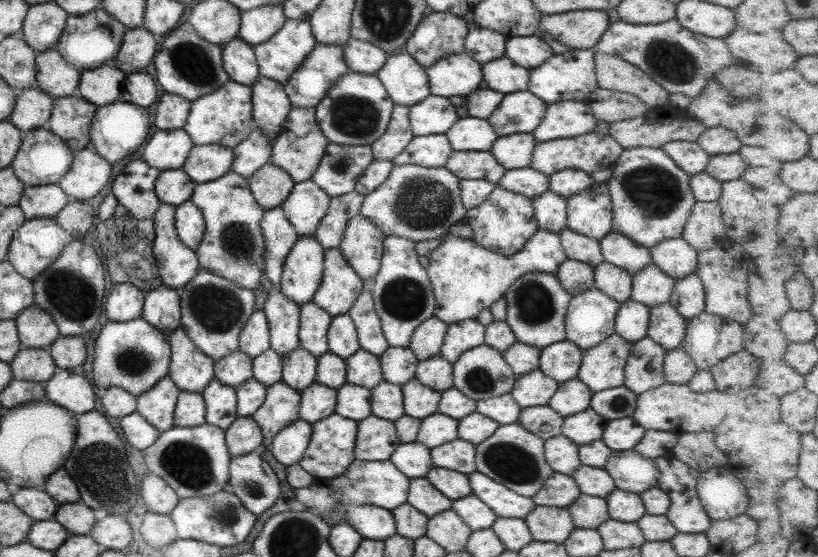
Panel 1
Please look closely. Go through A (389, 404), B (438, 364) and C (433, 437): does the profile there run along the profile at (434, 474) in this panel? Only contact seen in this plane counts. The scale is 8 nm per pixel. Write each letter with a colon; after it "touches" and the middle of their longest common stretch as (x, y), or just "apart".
A: apart
B: apart
C: apart

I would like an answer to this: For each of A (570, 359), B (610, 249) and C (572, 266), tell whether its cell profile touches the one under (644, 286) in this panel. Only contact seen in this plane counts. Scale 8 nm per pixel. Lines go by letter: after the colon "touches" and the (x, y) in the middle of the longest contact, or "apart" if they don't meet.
A: apart
B: touches (641, 269)
C: apart

